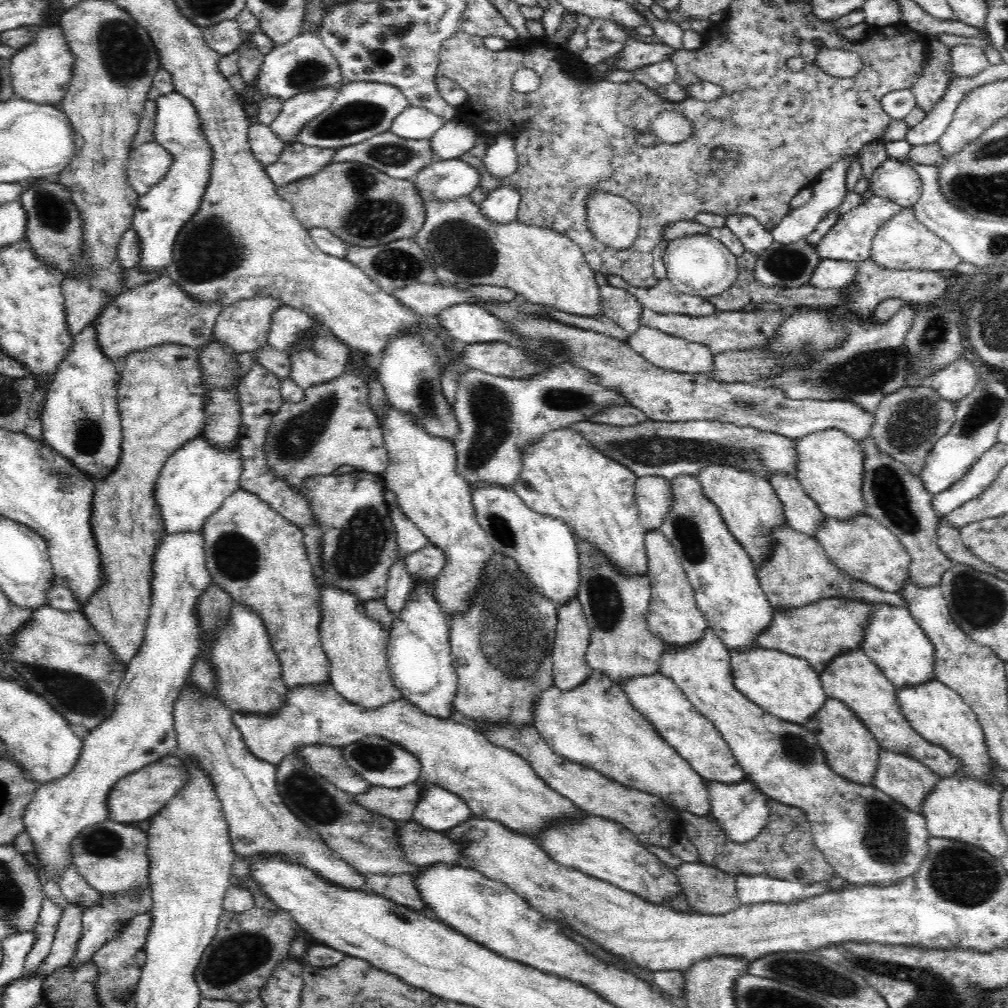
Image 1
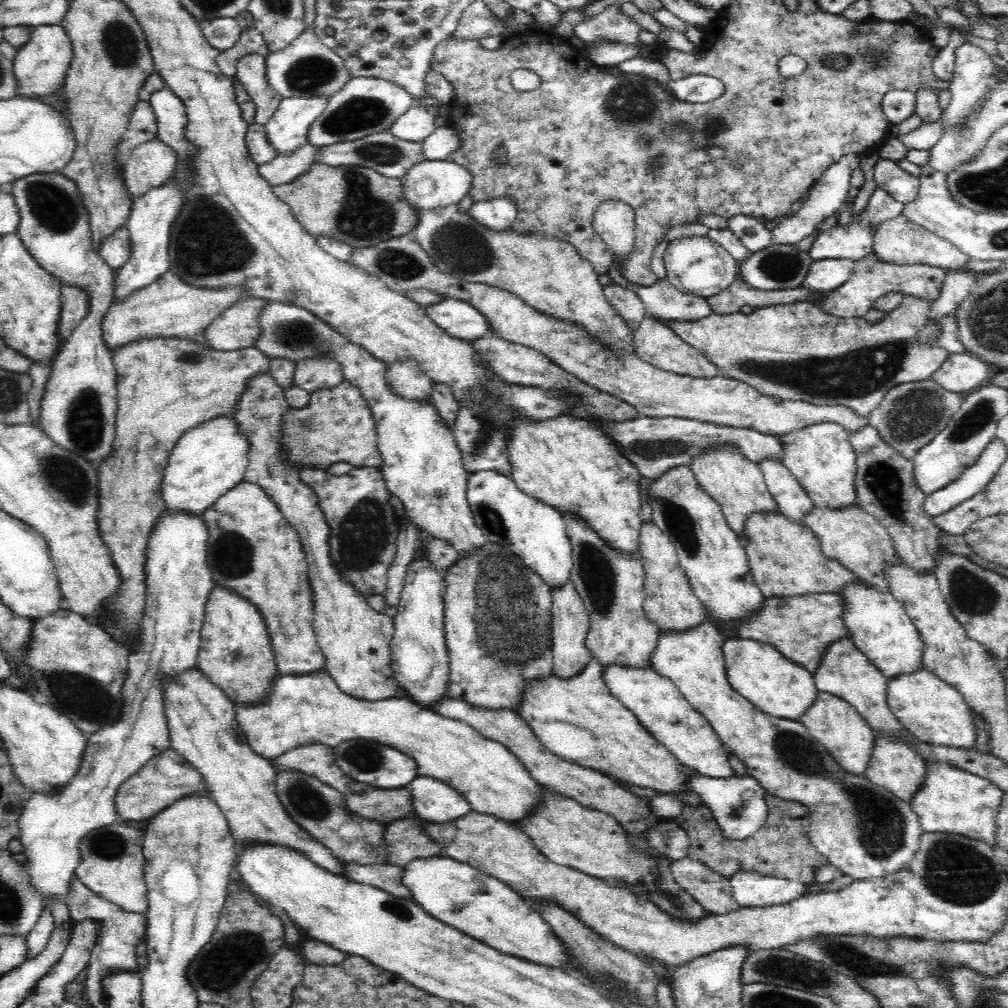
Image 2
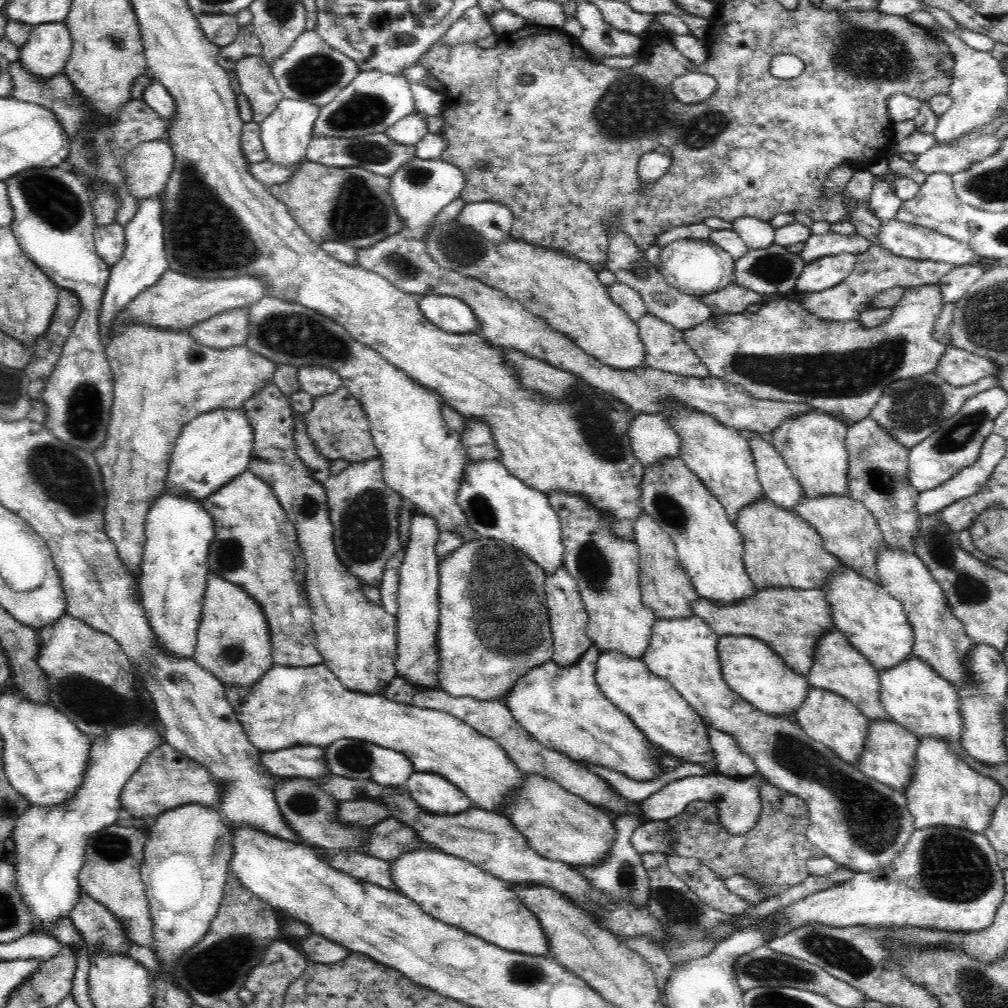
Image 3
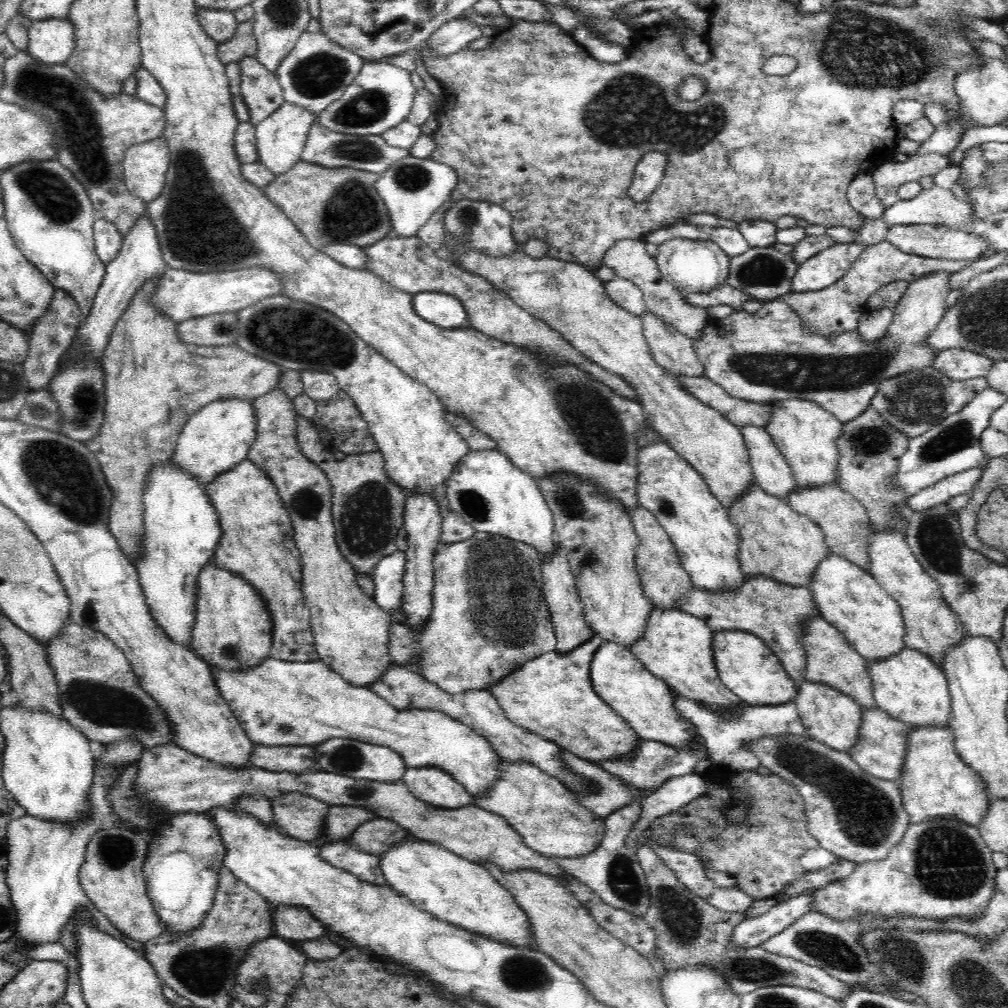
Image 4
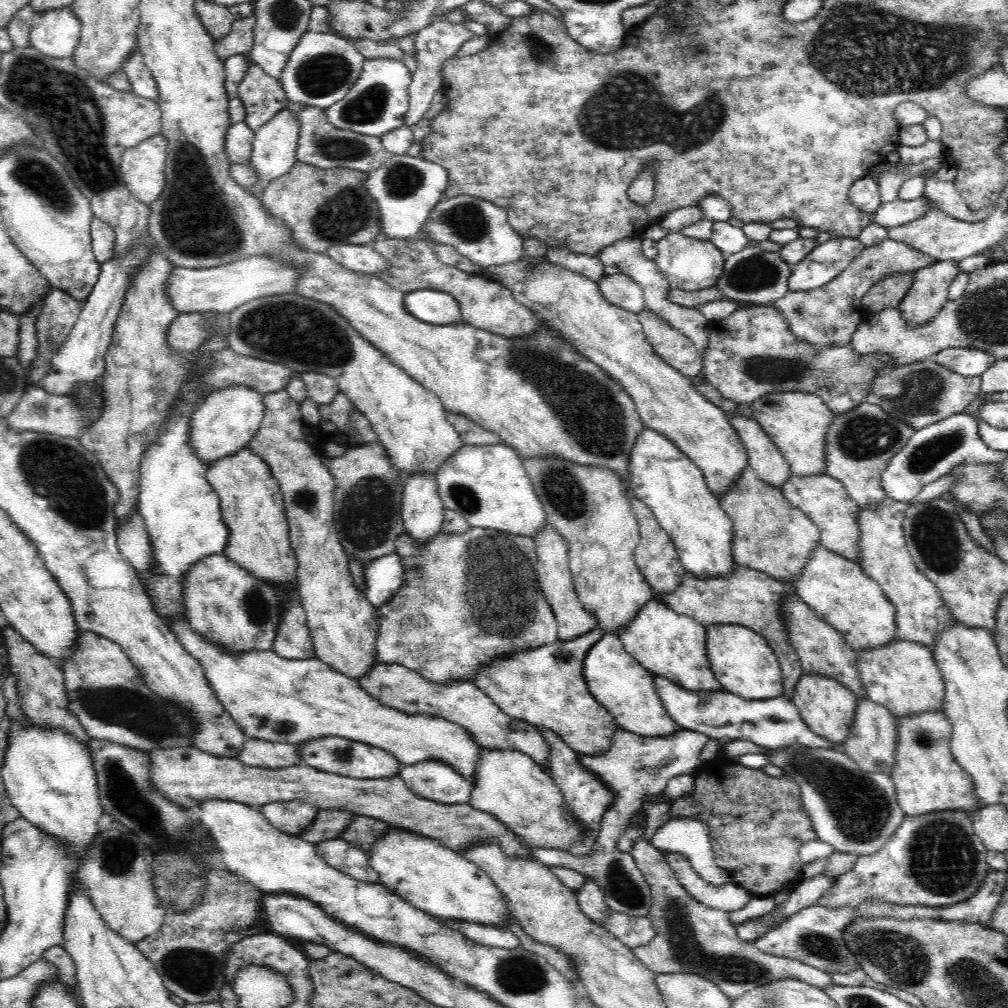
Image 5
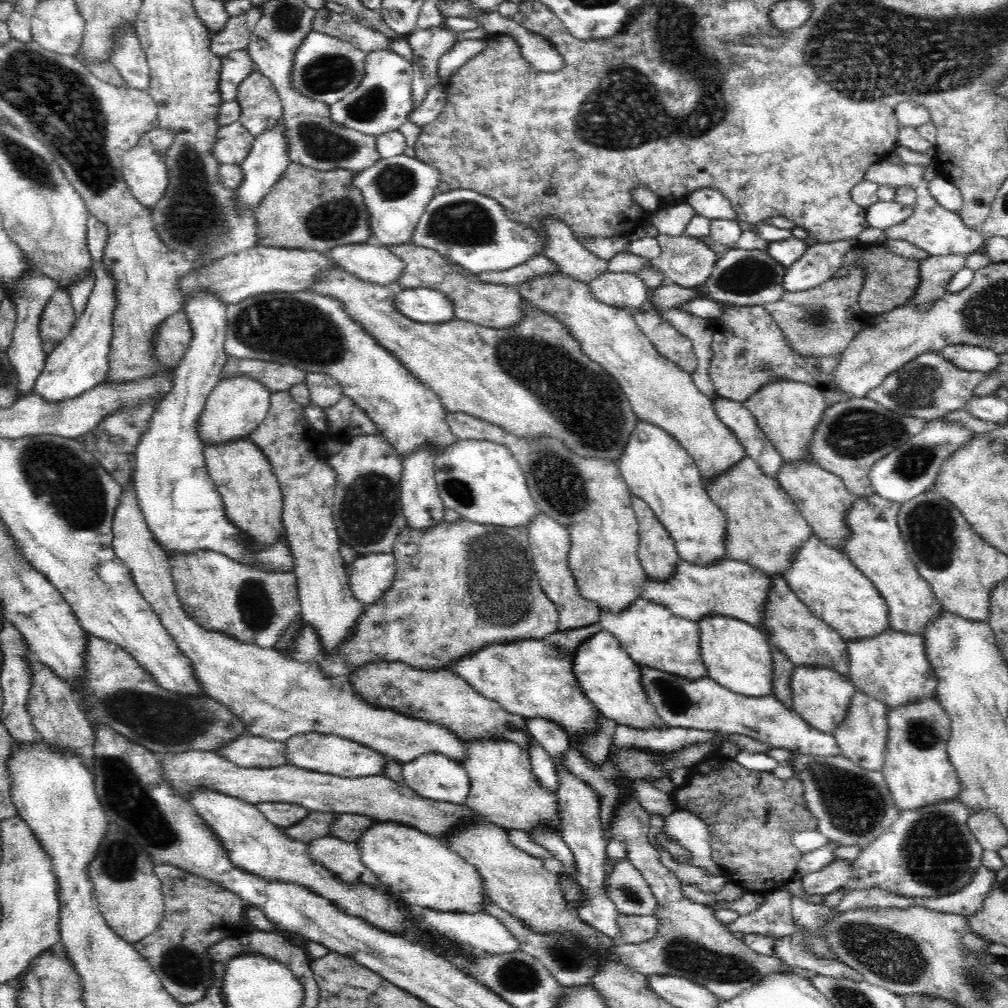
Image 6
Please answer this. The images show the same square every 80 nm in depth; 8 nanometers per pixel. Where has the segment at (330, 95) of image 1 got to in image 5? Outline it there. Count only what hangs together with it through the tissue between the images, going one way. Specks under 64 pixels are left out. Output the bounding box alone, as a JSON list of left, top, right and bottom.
[246,108,298,196]

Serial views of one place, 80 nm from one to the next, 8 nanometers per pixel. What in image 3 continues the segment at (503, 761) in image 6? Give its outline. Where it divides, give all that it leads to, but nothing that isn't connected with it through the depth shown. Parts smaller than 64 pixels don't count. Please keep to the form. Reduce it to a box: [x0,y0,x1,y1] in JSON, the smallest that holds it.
[500,772,616,865]

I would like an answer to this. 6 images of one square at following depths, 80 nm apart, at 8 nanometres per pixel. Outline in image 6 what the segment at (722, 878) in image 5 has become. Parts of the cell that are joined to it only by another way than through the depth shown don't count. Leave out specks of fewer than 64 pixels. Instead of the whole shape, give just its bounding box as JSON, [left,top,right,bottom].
[664,808,727,876]

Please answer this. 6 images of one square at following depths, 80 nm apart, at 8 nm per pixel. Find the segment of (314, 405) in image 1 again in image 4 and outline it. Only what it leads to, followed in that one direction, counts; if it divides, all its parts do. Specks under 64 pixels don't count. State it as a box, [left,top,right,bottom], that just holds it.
[310,390,379,455]

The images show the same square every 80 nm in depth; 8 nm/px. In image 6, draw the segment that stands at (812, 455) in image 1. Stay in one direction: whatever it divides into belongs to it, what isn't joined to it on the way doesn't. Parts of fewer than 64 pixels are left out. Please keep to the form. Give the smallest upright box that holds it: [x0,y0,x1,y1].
[743,378,827,462]

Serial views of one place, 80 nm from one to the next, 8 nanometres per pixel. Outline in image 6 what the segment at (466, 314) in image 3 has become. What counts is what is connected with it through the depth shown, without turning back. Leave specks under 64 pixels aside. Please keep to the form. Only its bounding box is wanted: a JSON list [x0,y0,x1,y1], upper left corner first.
[394,288,454,323]

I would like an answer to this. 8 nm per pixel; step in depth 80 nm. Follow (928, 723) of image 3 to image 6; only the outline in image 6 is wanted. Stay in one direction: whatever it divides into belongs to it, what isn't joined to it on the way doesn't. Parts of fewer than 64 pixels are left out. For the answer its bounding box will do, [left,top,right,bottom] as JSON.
[844,626,937,706]

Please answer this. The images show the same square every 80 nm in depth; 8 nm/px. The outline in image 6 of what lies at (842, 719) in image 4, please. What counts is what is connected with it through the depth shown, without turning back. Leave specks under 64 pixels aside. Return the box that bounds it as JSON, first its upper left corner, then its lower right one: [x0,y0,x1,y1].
[790,665,857,734]

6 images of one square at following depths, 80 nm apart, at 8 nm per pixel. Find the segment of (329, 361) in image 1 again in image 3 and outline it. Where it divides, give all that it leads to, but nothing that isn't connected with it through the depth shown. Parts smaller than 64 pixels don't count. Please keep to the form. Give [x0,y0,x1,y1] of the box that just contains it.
[298,366,342,398]

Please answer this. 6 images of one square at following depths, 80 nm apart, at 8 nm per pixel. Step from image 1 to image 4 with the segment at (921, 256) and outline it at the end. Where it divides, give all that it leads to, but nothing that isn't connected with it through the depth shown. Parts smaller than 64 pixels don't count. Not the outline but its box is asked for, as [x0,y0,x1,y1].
[886,222,989,261]

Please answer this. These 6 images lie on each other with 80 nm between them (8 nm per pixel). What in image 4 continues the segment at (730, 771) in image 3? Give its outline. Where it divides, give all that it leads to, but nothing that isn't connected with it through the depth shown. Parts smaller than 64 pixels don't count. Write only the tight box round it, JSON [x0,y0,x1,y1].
[670,686,813,770]

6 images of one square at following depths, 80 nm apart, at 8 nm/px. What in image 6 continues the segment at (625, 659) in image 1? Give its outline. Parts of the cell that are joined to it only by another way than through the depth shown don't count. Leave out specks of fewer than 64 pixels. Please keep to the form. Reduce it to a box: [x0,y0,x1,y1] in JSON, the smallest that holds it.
[446,412,647,610]

